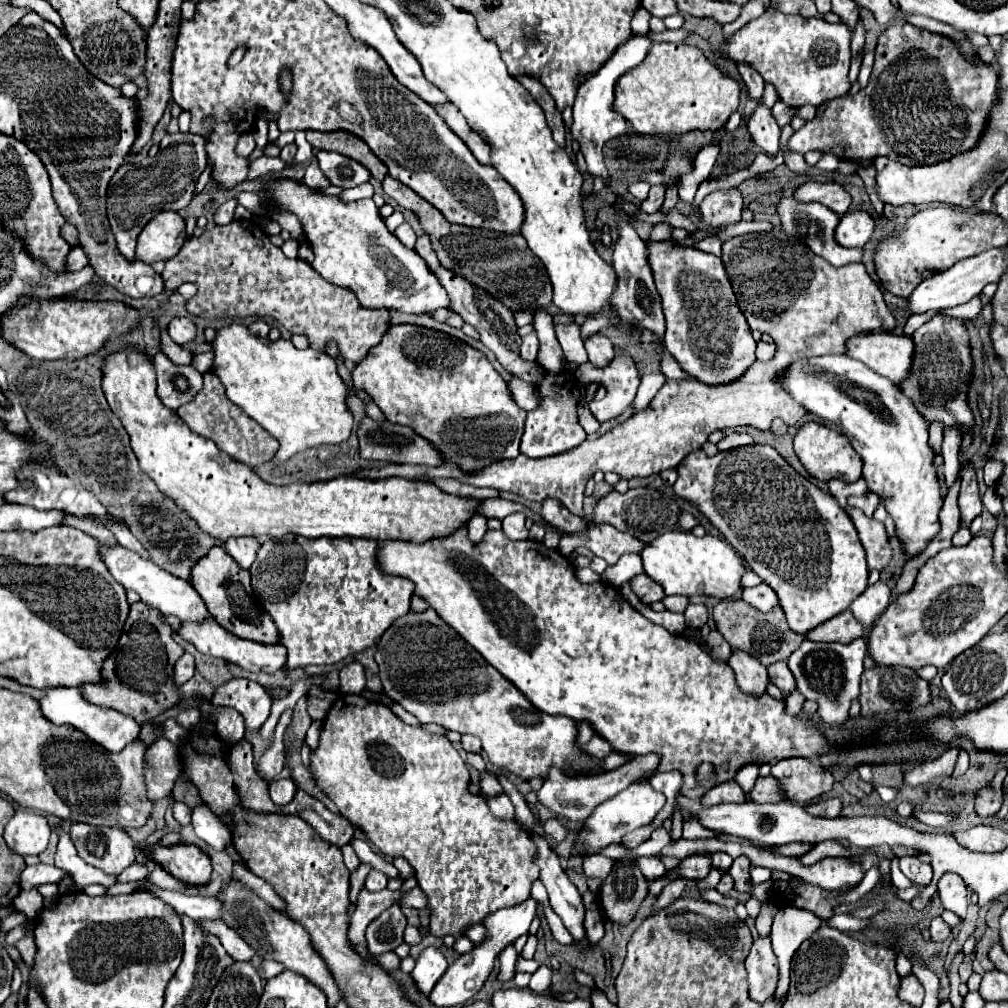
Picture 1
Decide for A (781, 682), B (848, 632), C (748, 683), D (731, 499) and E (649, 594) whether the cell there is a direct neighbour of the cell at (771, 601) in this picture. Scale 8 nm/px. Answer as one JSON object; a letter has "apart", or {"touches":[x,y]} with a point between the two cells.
{"A":"apart","B":"apart","C":"apart","D":{"touches":[774,591]},"E":"apart"}

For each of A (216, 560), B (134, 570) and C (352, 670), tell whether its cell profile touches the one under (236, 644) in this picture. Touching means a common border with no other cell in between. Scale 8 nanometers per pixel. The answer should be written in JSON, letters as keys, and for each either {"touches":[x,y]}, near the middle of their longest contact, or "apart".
{"A":{"touches":[239,635]},"B":{"touches":[196,622]},"C":"apart"}

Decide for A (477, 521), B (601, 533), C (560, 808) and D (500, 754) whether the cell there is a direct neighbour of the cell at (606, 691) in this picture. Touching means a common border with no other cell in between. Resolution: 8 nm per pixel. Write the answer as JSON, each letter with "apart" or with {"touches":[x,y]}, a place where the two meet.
{"A":{"touches":[474,540]},"B":{"touches":[561,553]},"C":{"touches":[648,754]},"D":{"touches":[498,670]}}

